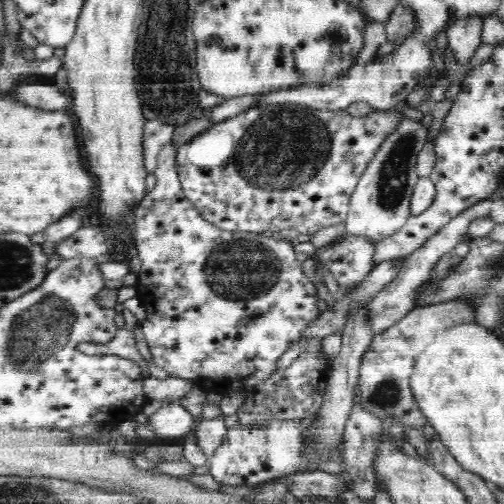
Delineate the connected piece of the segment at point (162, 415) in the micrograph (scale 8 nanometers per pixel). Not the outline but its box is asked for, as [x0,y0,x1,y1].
[148,402,194,439]

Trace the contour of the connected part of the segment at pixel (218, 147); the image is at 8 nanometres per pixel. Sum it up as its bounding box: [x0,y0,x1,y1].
[175,103,404,235]

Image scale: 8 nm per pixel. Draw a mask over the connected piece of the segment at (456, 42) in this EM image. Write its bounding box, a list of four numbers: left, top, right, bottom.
[445,17,483,65]

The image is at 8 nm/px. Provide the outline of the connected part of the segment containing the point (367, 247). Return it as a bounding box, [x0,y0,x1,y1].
[316,235,375,291]

